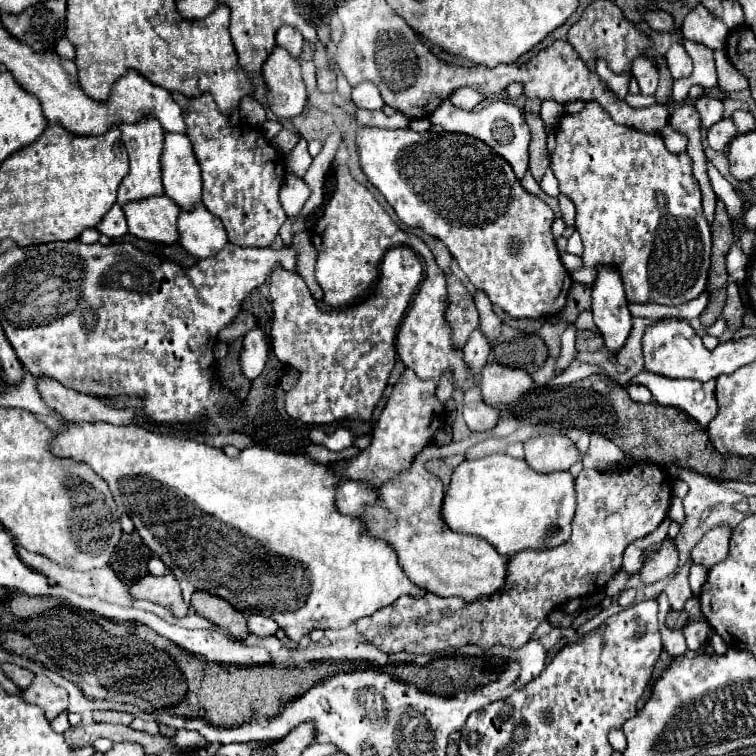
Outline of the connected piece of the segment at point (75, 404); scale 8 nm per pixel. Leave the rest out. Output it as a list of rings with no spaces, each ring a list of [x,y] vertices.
[[[38,376],[36,388],[50,410],[54,410],[62,418],[68,418],[74,422],[104,420],[104,422],[112,422],[112,424],[128,424],[134,418],[132,410],[112,410],[98,398],[80,394],[72,388],[66,388],[60,382],[54,382],[54,378]]]

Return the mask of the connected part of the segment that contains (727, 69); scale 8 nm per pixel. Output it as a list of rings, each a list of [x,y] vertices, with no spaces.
[[[714,50],[716,70],[718,70],[718,86],[726,92],[736,92],[748,88],[748,80],[728,62],[728,56],[724,50]]]

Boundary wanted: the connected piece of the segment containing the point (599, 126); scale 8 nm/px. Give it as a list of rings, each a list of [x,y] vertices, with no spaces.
[[[588,100],[584,104],[584,108],[576,114],[564,114],[558,122],[556,128],[556,150],[552,156],[552,170],[556,180],[560,182],[560,192],[566,194],[574,204],[576,204],[576,230],[582,236],[584,242],[584,254],[582,254],[582,262],[584,266],[576,272],[572,272],[572,278],[576,282],[582,284],[592,284],[594,280],[594,266],[598,264],[614,264],[620,268],[622,274],[622,282],[624,282],[624,290],[626,290],[626,298],[628,302],[636,302],[636,304],[664,304],[664,306],[680,306],[688,300],[694,300],[698,294],[704,292],[706,288],[706,278],[708,278],[708,268],[710,268],[710,250],[712,250],[712,234],[710,234],[710,226],[702,214],[702,194],[700,194],[700,186],[698,180],[692,174],[692,160],[690,156],[684,154],[670,154],[662,142],[660,134],[646,134],[640,130],[632,130],[630,126],[620,126],[616,124],[610,114],[596,104],[596,100]]]

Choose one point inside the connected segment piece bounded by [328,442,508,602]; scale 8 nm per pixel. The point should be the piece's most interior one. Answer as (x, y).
(405, 512)

